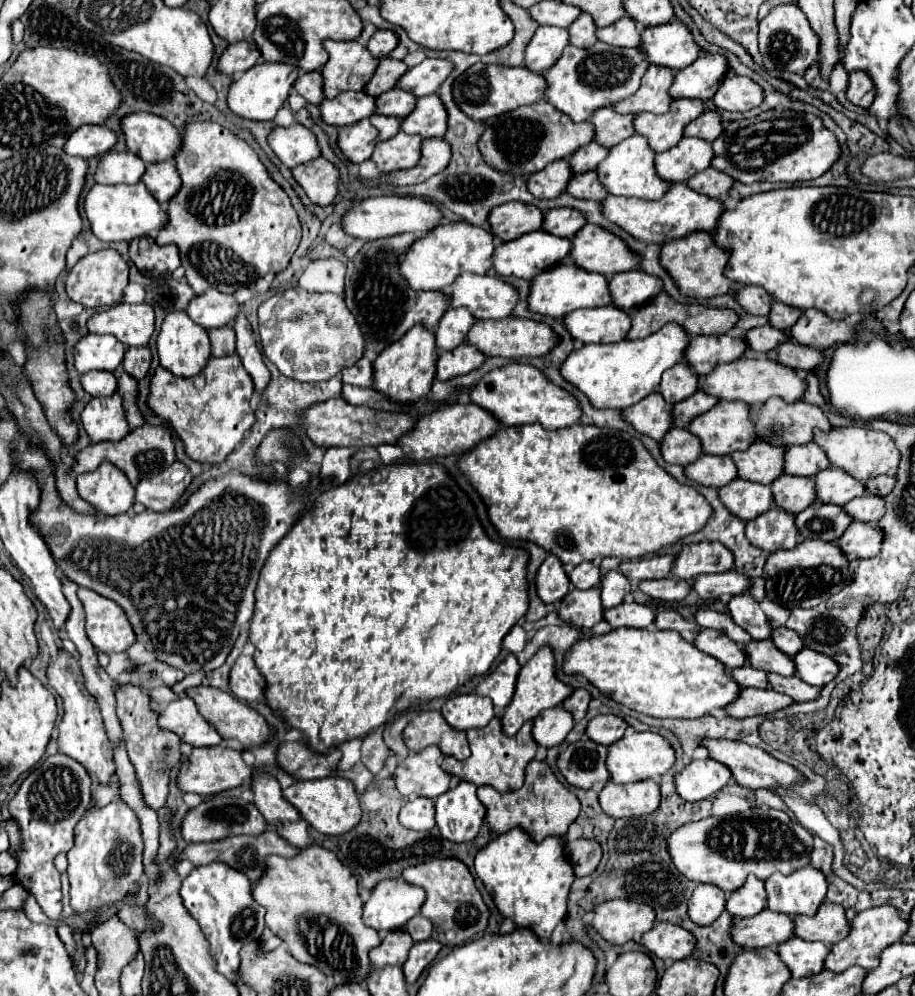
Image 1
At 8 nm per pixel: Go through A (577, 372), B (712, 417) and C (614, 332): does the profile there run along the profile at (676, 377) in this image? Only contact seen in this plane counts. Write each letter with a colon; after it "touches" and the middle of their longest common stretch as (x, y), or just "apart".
A: touches (666, 370)
B: apart
C: apart

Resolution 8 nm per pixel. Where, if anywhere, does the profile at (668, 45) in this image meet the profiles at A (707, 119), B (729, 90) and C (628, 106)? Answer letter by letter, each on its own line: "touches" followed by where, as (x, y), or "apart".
A: apart
B: apart
C: touches (663, 66)

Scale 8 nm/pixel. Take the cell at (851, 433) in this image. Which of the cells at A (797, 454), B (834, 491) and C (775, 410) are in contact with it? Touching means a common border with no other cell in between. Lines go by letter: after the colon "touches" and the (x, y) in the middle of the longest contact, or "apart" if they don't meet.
A: touches (825, 452)
B: touches (848, 473)
C: touches (821, 430)

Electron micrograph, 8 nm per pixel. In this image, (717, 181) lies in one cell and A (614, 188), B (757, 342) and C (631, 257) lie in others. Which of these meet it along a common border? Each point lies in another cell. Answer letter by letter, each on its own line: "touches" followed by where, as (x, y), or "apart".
A: apart
B: apart
C: apart

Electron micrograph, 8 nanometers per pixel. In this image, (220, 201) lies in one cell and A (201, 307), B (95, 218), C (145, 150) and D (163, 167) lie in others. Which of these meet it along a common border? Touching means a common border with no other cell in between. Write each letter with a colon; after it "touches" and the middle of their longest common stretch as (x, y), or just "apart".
A: touches (217, 290)
B: touches (166, 222)
C: touches (181, 145)
D: touches (180, 183)

